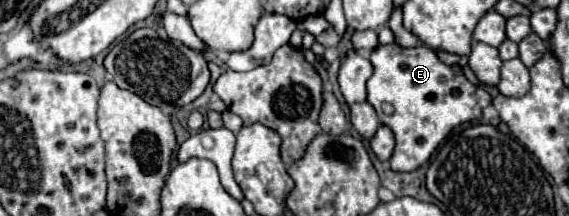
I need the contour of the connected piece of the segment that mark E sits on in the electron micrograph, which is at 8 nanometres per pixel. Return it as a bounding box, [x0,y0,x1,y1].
[368,43,492,171]

